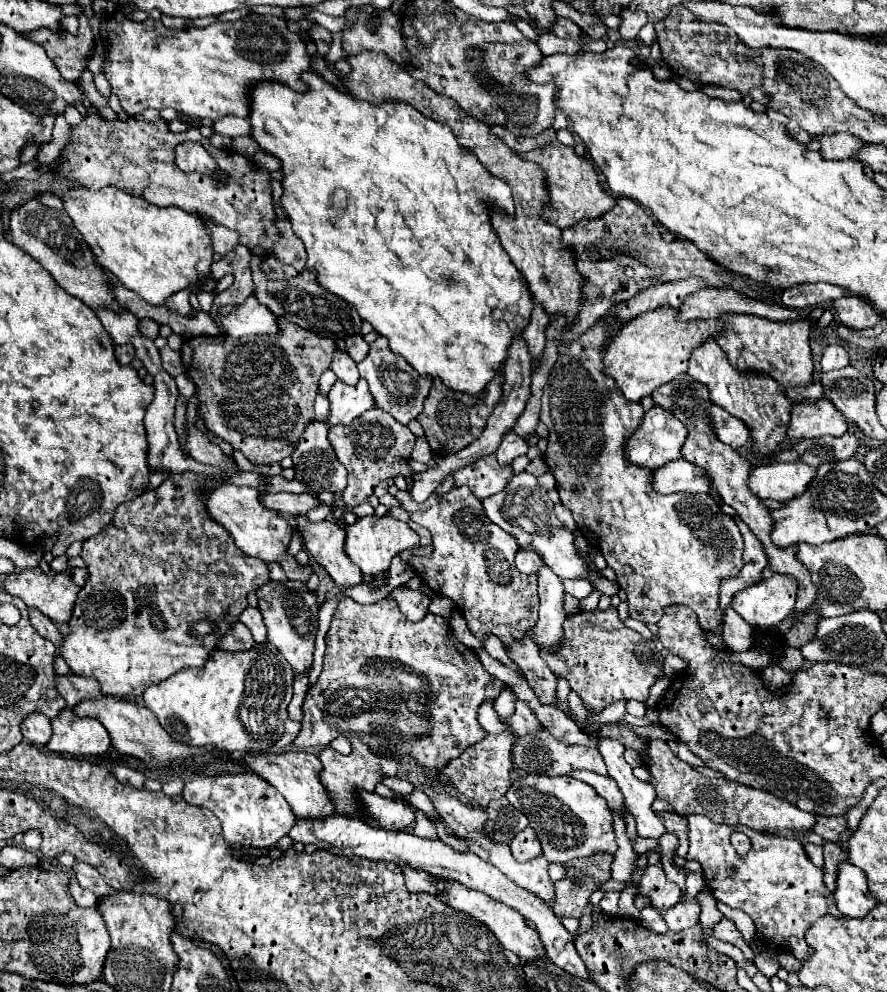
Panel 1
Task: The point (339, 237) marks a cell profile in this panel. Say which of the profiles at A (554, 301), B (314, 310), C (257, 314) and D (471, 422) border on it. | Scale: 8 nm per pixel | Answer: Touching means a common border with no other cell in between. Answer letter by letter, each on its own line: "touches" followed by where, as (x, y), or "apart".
A: touches (525, 279)
B: touches (334, 294)
C: apart
D: touches (466, 393)

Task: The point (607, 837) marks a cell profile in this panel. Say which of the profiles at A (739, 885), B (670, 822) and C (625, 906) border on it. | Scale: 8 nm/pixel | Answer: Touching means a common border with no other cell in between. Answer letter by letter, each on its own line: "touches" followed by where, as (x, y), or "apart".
A: apart
B: apart
C: apart

